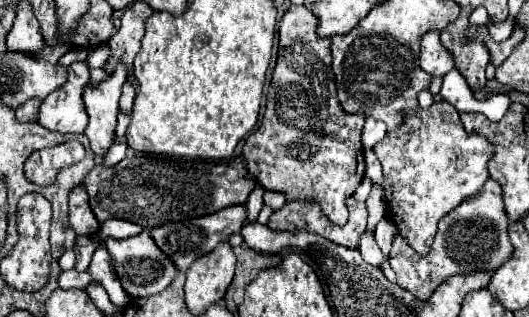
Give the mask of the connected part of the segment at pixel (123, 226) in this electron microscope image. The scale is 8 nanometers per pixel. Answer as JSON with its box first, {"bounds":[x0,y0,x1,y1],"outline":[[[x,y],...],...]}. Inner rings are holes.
{"bounds":[99,221,141,241],"outline":[[[109,221],[109,223],[103,223],[101,225],[101,235],[99,235],[99,239],[103,241],[107,235],[111,235],[111,237],[117,237],[117,239],[123,239],[123,237],[133,237],[133,235],[137,235],[141,231],[141,227],[139,225],[135,225],[135,223],[129,223],[129,221]]]}

